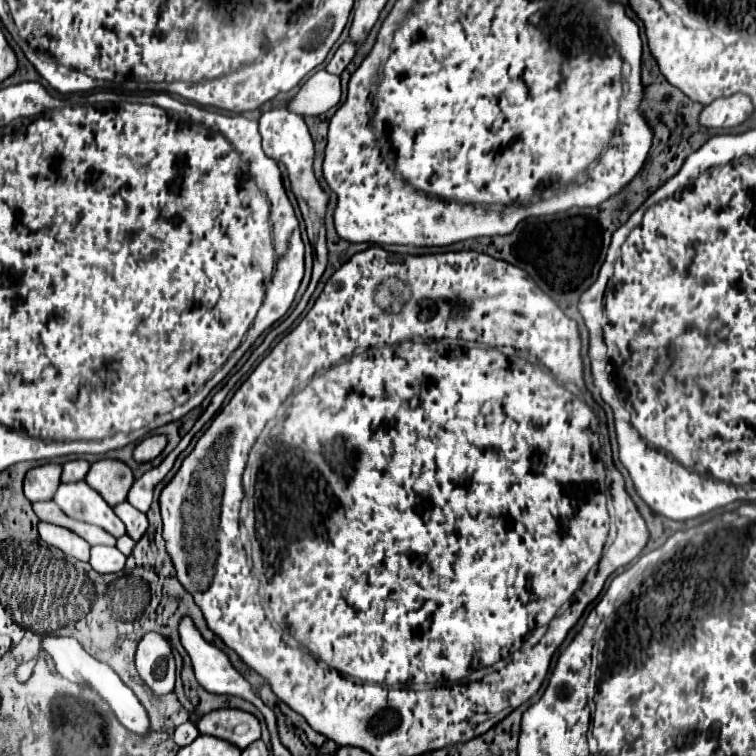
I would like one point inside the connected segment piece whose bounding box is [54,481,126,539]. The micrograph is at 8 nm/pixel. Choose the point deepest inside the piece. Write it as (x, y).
(79, 500)

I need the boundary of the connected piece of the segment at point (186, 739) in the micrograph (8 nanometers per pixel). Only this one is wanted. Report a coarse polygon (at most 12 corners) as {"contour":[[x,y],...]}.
{"contour":[[194,723],[178,727],[178,745],[190,745],[198,735]]}

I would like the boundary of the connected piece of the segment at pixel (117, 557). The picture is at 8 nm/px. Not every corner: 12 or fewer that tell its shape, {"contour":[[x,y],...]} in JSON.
{"contour":[[92,547],[98,573],[118,573],[126,557],[116,547]]}

